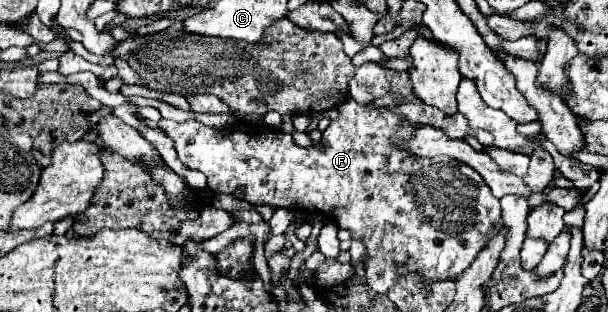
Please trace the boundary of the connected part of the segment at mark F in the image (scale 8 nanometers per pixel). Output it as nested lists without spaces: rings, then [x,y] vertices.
[[[346,99],[346,103],[342,103],[342,107],[336,107],[336,109],[338,109],[338,117],[322,133],[322,141],[320,141],[322,149],[318,145],[302,149],[294,143],[290,133],[284,133],[282,129],[268,129],[268,127],[256,125],[256,123],[234,123],[228,129],[212,129],[212,127],[206,127],[206,125],[202,125],[198,121],[192,121],[192,119],[184,121],[184,123],[176,123],[176,121],[170,121],[170,119],[160,119],[158,129],[162,129],[174,141],[174,149],[178,149],[178,159],[186,167],[202,171],[208,177],[208,187],[214,189],[216,193],[234,193],[236,189],[242,189],[250,203],[264,203],[264,205],[274,205],[274,207],[284,207],[284,209],[302,210],[302,212],[316,211],[318,213],[320,211],[320,213],[332,217],[338,223],[340,229],[348,229],[352,233],[352,239],[360,239],[366,247],[366,283],[372,291],[384,295],[398,281],[398,277],[406,275],[406,273],[418,273],[418,275],[422,275],[422,279],[426,283],[456,279],[466,267],[470,267],[474,257],[484,247],[486,235],[492,231],[492,223],[500,219],[500,213],[502,213],[500,211],[500,201],[490,193],[490,189],[486,187],[486,183],[480,179],[480,175],[476,171],[468,169],[466,175],[460,173],[460,163],[458,161],[448,157],[420,159],[415,154],[402,149],[400,127],[402,127],[402,121],[408,121],[408,119],[402,119],[402,117],[398,117],[398,115],[386,111],[386,109],[368,109],[366,105],[356,103],[354,99]]]

